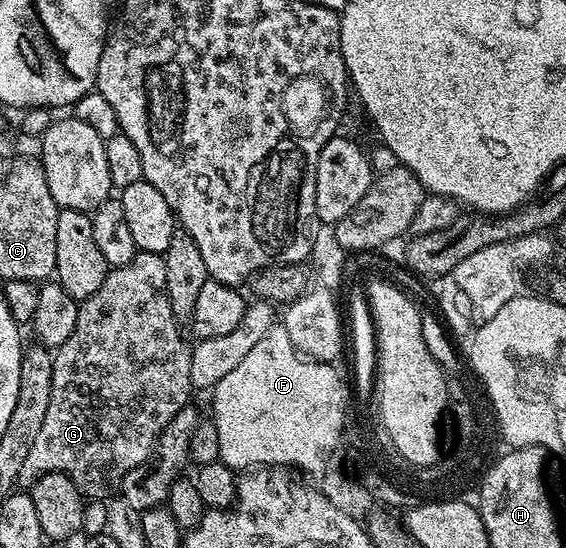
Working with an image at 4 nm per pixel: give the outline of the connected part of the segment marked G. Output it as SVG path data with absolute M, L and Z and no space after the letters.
M137 251L134 261L130 261L130 265L111 268L106 281L102 281L98 293L94 293L89 299L85 299L79 304L77 327L70 333L70 337L67 337L64 344L55 348L52 356L53 385L51 386L50 405L47 406L46 419L42 424L42 429L39 430L38 437L35 438L34 445L31 446L30 453L27 454L26 461L23 462L20 483L31 485L46 473L57 471L72 478L74 485L78 485L78 489L84 494L85 500L107 500L115 492L112 490L116 486L119 488L127 480L131 471L150 458L153 449L156 447L158 437L166 429L166 425L172 418L184 407L189 406L191 399L188 398L194 394L194 388L190 381L192 347L180 336L180 331L182 331L181 324L176 322L174 313L170 309L170 297L166 293L166 265L163 255Z

